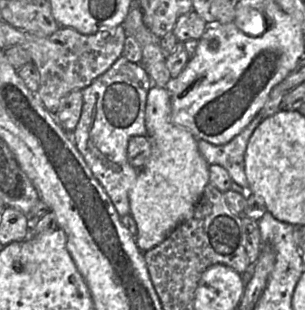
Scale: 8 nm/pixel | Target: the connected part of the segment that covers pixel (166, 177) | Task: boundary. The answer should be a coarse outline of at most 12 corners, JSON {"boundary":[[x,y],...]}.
{"boundary":[[171,93],[145,108],[149,160],[129,191],[143,252],[191,219],[209,183]]}

